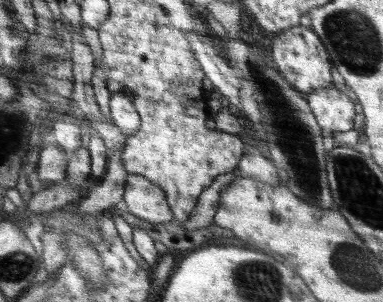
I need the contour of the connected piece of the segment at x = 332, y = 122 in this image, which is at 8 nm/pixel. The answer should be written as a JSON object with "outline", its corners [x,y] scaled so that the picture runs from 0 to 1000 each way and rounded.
{"outline":[[[877,285],[817,298],[799,325],[825,404],[854,450],[872,434],[922,430],[922,334]]]}

